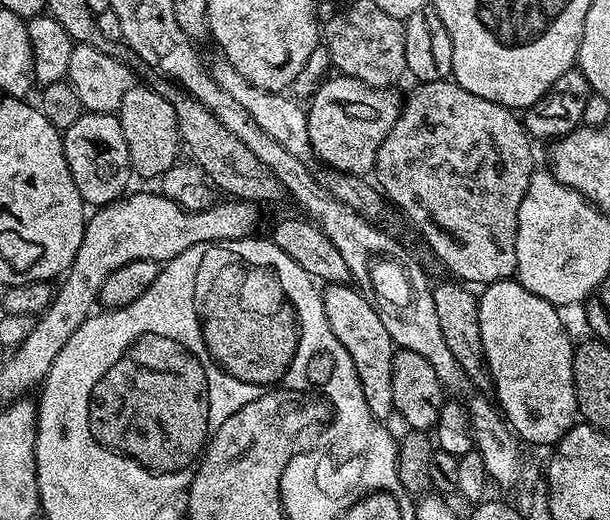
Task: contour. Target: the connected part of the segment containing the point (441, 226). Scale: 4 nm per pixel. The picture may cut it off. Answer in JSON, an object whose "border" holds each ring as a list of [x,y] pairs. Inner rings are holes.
{"border":[[[454,80],[421,82],[415,88],[417,90],[409,98],[403,99],[400,115],[394,128],[390,128],[386,140],[382,140],[382,148],[378,148],[374,175],[376,174],[375,181],[378,183],[383,197],[391,205],[393,202],[420,229],[420,234],[428,241],[429,248],[444,261],[445,268],[452,273],[449,275],[455,276],[461,283],[480,282],[479,284],[487,284],[499,282],[502,278],[512,278],[518,264],[518,248],[516,247],[518,208],[522,204],[522,196],[526,196],[526,188],[534,173],[534,165],[532,166],[533,139],[524,129],[523,121],[509,107],[490,100],[482,100],[482,96],[474,96],[474,92],[466,92],[466,88],[462,88]]]}

